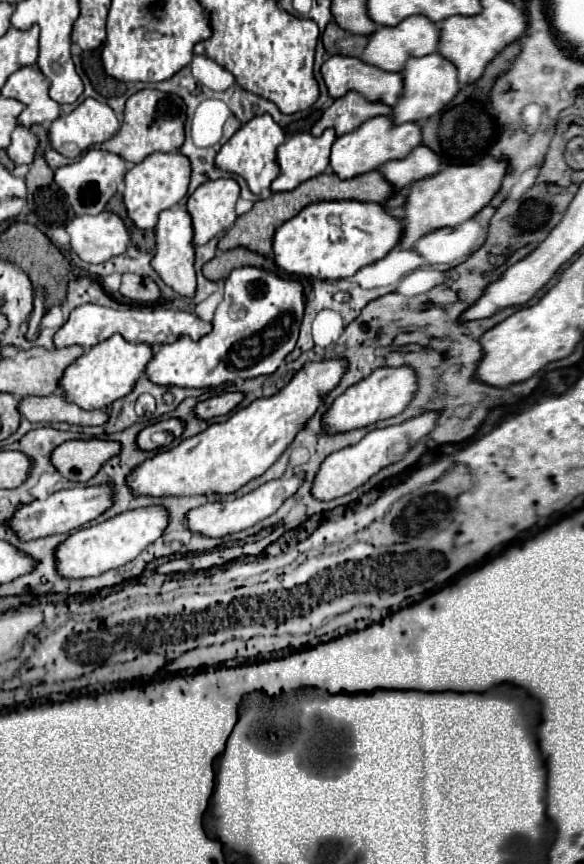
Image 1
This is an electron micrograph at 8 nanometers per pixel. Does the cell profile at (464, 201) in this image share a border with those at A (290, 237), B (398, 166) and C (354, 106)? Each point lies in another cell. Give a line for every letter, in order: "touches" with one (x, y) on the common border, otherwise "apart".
A: touches (401, 230)
B: touches (422, 178)
C: apart

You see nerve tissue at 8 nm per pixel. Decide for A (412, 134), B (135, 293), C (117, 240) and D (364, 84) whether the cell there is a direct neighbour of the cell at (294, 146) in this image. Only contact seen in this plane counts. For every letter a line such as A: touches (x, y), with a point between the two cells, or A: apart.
A: touches (330, 152)
B: apart
C: apart
D: apart

